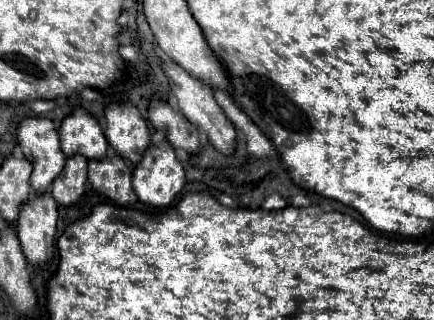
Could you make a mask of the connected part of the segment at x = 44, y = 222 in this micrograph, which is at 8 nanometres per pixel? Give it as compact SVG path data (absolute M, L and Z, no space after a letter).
M32 193L26 205L22 205L16 231L30 265L40 265L52 259L56 221L58 203L54 201L54 197L50 197L50 193L46 193L46 197L34 197Z

